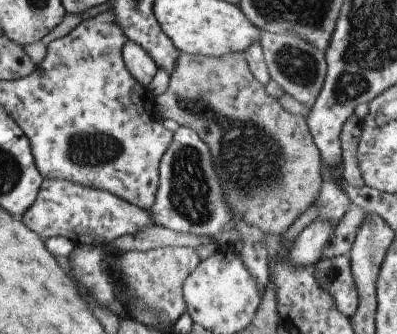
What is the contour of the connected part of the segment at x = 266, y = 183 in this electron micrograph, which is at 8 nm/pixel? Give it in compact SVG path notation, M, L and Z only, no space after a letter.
M180 53L167 90L154 100L154 109L162 120L173 119L180 126L194 129L210 149L212 166L228 202L232 224L239 215L265 234L283 234L316 201L323 183L322 161L306 119L283 109L278 99L265 93L265 86L253 75L245 53L226 53L219 57Z

